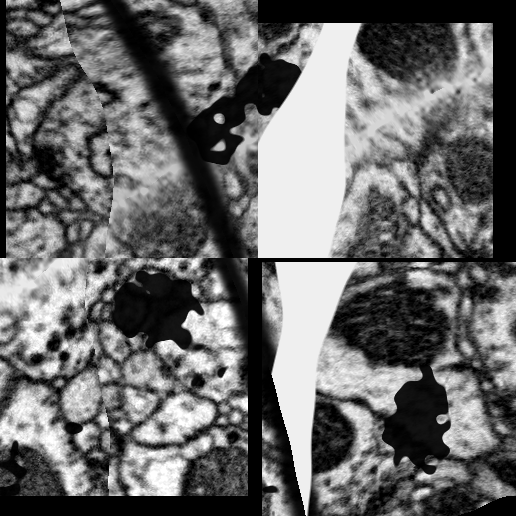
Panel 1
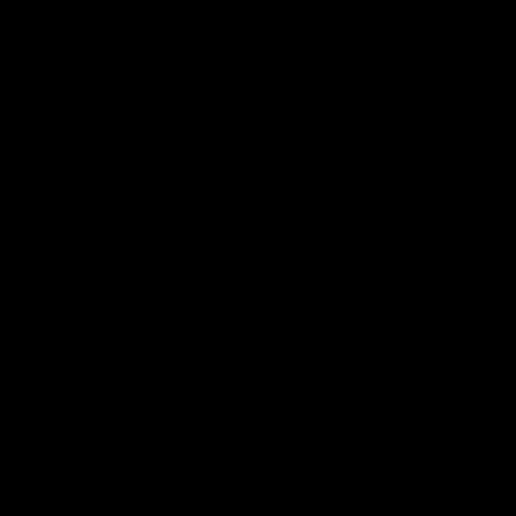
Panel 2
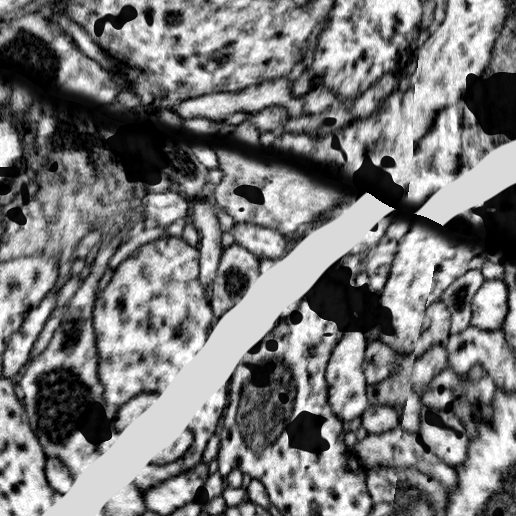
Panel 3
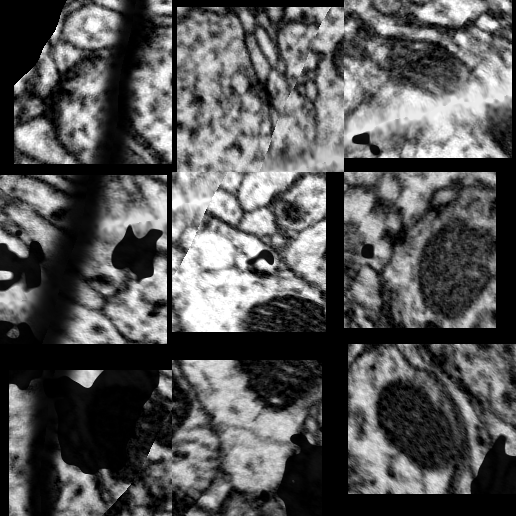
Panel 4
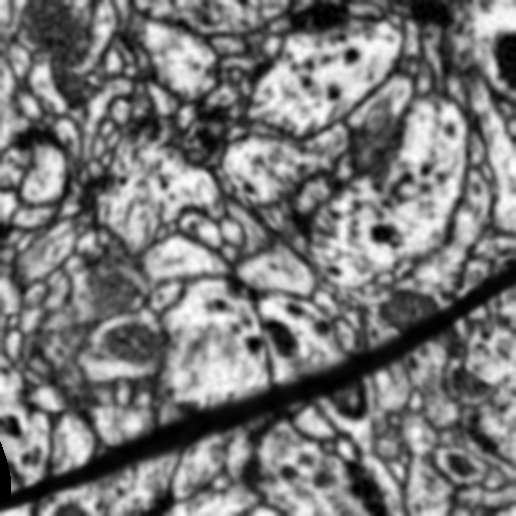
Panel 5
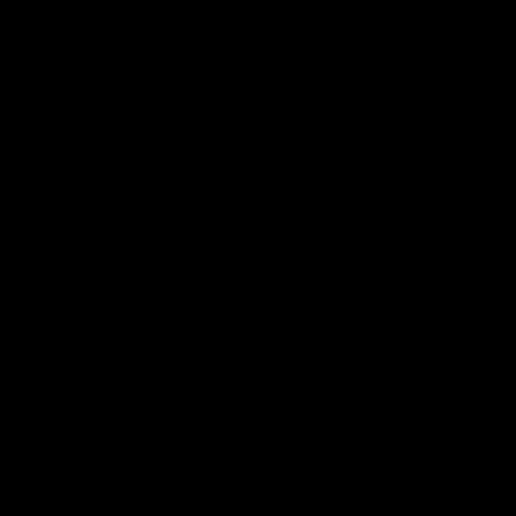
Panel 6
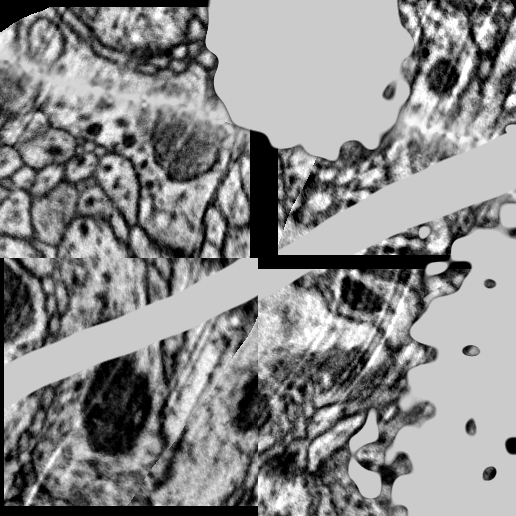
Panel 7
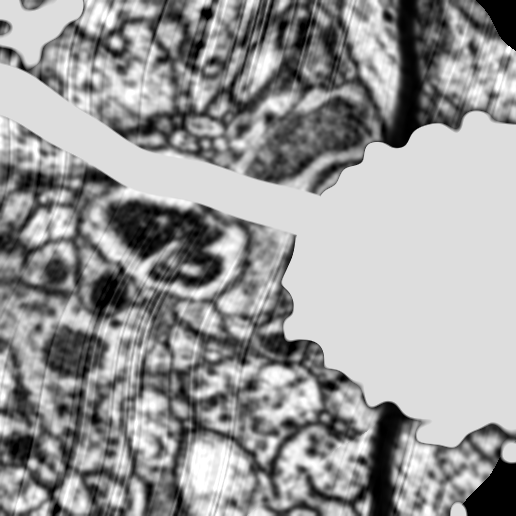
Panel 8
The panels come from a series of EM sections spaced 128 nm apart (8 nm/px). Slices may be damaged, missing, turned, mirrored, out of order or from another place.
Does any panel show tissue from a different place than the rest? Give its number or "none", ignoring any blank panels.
none

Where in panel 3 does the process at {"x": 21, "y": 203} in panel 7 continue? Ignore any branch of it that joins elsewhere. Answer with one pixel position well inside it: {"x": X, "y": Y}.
{"x": 463, "y": 351}

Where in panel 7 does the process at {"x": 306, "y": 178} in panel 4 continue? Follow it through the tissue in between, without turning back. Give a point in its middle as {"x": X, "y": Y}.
{"x": 361, "y": 293}

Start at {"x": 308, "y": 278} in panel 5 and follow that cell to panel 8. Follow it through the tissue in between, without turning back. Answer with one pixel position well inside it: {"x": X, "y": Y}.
{"x": 321, "y": 128}

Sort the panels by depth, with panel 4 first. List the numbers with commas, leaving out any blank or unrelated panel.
4, 1, 7, 3, 8, 5

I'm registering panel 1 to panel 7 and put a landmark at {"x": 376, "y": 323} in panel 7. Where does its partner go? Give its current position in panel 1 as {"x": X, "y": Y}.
{"x": 357, "y": 177}

